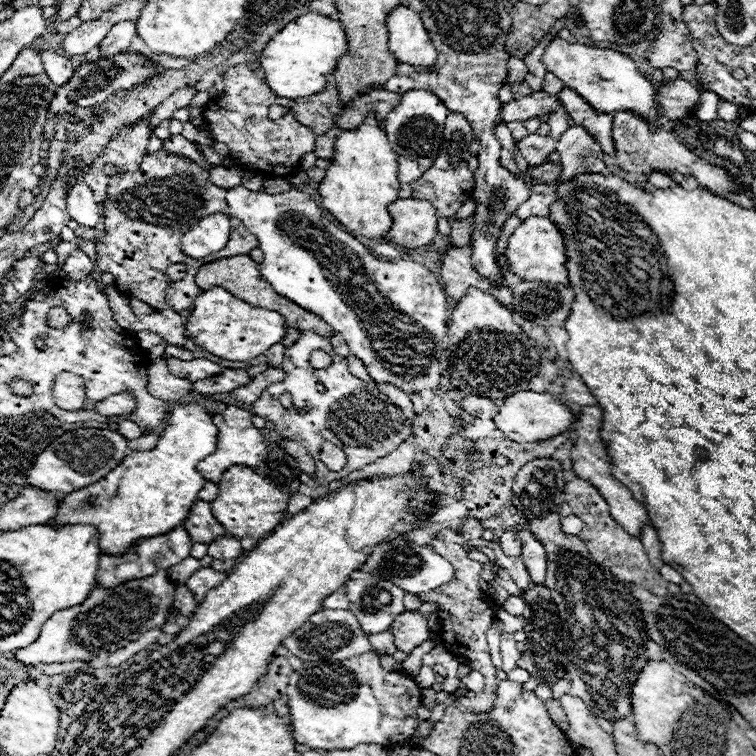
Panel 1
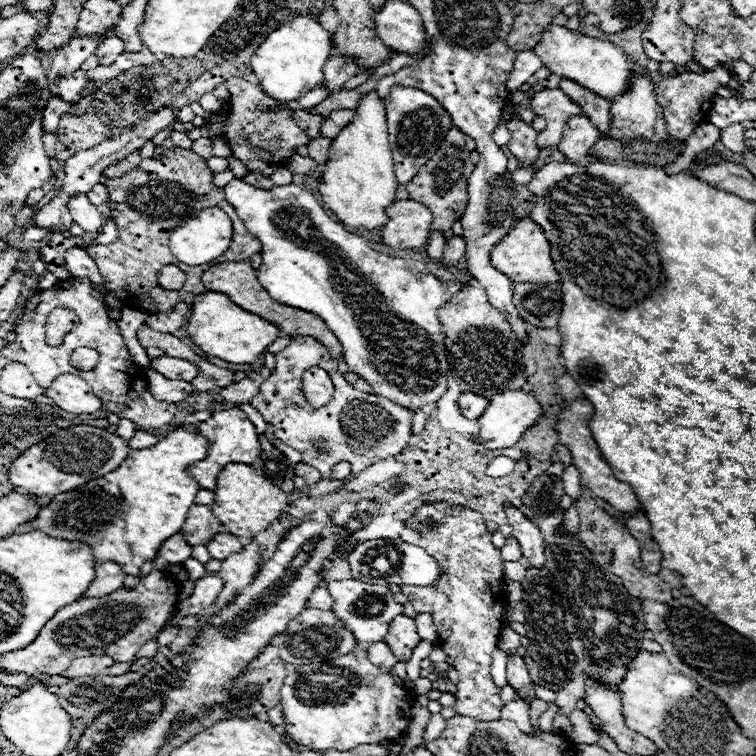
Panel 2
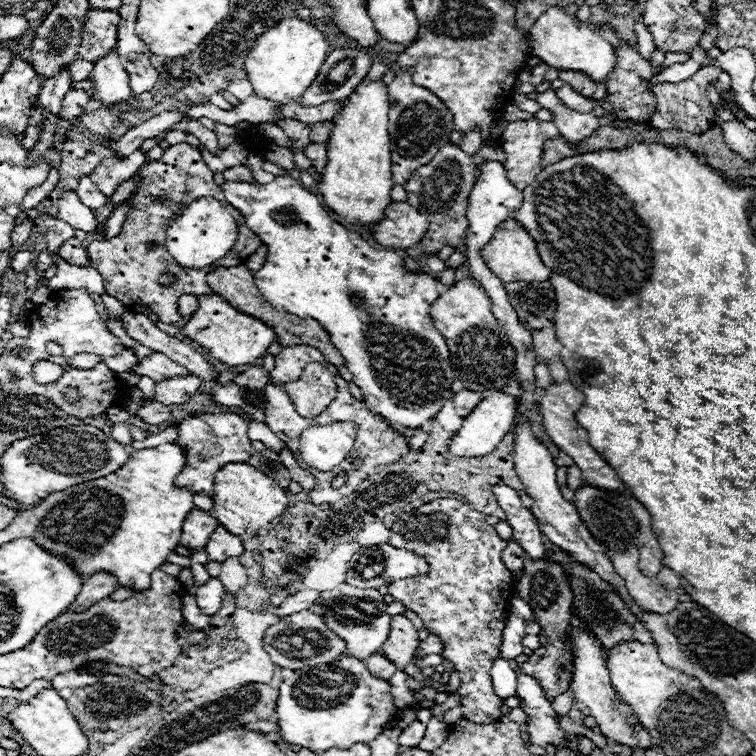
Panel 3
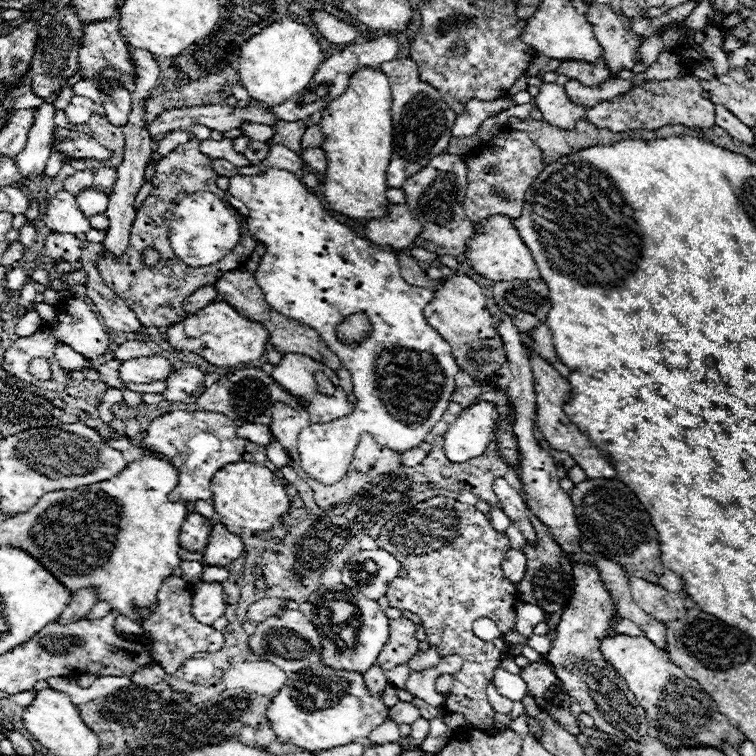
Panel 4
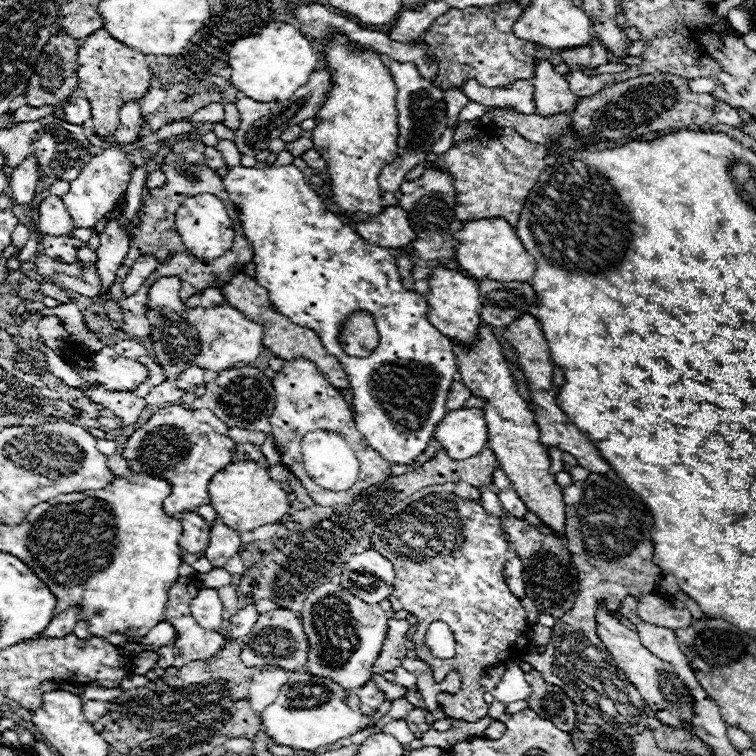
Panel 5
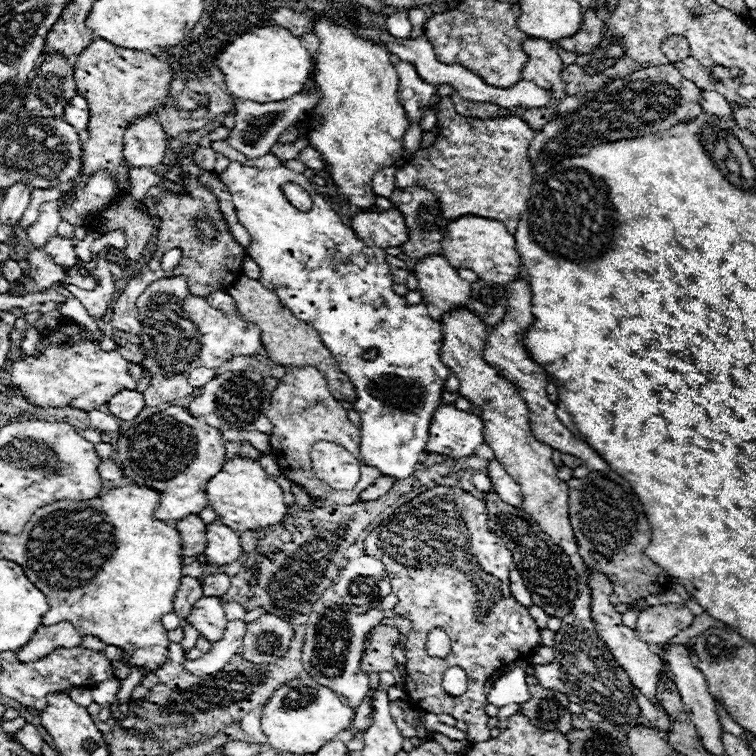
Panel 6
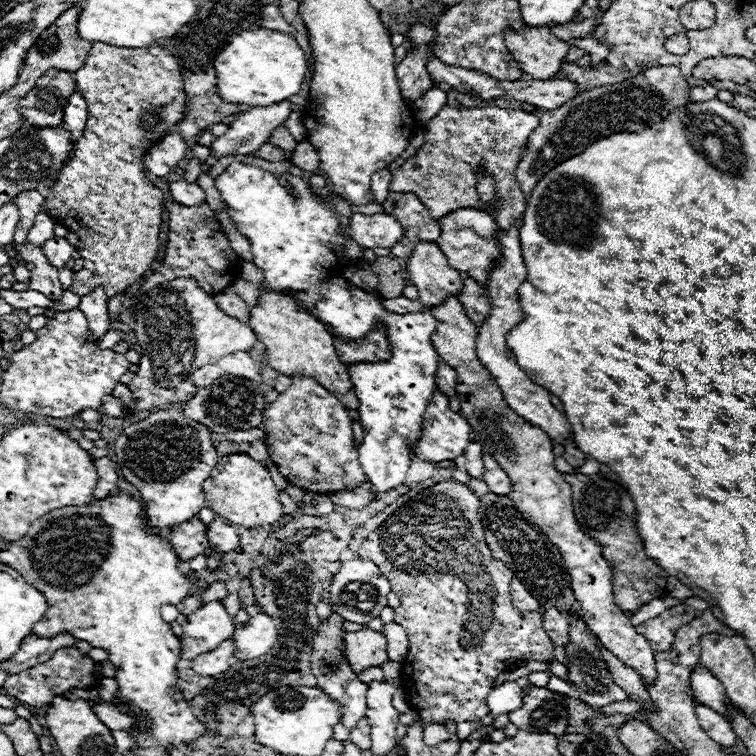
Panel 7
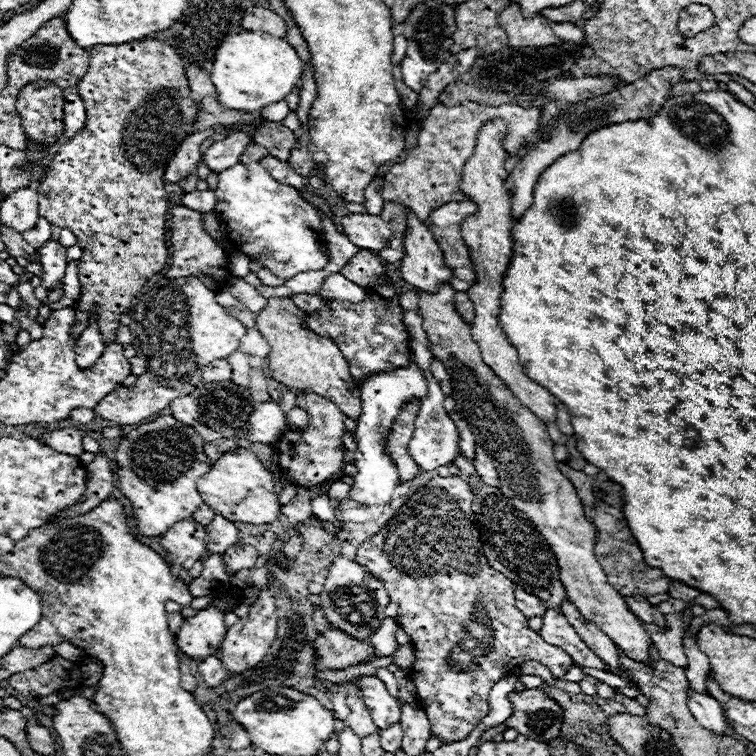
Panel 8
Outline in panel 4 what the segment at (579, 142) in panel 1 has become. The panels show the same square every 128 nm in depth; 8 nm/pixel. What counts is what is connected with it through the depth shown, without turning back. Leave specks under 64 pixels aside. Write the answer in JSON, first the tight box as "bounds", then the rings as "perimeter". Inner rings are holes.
{"bounds":[536,82,586,130],"perimeter":[[[556,82],[540,86],[540,94],[536,96],[536,108],[544,114],[546,122],[562,126],[564,130],[574,130],[576,122],[586,120],[586,112],[580,106],[572,104],[566,96],[564,86],[558,86]]]}

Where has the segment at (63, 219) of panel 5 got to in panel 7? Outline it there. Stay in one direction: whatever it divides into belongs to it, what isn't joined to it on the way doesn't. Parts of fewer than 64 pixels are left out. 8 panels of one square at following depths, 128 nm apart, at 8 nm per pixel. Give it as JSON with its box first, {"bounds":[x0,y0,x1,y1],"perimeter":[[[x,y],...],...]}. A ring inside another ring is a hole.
{"bounds":[28,212,54,246],"perimeter":[[[38,212],[38,218],[34,220],[34,226],[28,232],[28,242],[34,246],[42,246],[46,240],[50,240],[54,236],[54,218],[50,218],[50,214],[46,212]]]}

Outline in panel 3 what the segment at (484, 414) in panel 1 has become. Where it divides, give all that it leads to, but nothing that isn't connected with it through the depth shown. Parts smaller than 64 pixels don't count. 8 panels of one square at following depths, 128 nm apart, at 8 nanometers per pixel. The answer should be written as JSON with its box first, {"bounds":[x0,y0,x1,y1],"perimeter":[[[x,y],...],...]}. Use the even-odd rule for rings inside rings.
{"bounds":[452,390,484,416],"perimeter":[[[460,390],[458,394],[454,394],[452,402],[454,402],[454,408],[460,416],[468,416],[476,406],[478,402],[482,402],[484,396],[482,392],[472,392],[472,390]]]}

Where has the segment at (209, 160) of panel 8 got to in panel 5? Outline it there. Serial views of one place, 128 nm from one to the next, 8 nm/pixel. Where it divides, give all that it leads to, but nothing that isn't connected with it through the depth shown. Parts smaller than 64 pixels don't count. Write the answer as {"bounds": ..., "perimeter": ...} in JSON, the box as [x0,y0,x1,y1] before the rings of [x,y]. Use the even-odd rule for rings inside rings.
{"bounds":[234,68,332,156],"perimeter":[[[328,68],[324,70],[316,70],[310,76],[310,82],[306,82],[306,86],[298,88],[294,92],[294,96],[286,102],[254,102],[252,98],[242,98],[236,102],[238,110],[240,110],[240,128],[234,132],[234,144],[238,148],[238,152],[248,154],[248,156],[258,156],[258,152],[266,150],[270,140],[280,138],[280,132],[292,124],[300,124],[306,118],[314,118],[318,114],[318,110],[324,106],[328,92],[332,88],[332,72]]]}

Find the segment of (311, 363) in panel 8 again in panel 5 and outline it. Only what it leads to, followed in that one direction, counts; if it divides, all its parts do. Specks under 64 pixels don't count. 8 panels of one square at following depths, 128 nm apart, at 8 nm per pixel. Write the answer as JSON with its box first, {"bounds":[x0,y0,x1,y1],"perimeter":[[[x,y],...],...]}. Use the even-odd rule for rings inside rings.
{"bounds":[220,274,348,390],"perimeter":[[[236,274],[226,286],[220,288],[220,292],[224,294],[226,302],[228,302],[232,308],[240,310],[246,318],[250,318],[252,322],[258,322],[258,324],[264,328],[264,340],[262,340],[262,342],[264,342],[264,346],[266,346],[274,356],[284,358],[284,360],[294,360],[294,358],[300,358],[300,356],[302,356],[302,358],[308,358],[308,360],[312,360],[312,362],[322,370],[322,374],[326,374],[326,378],[328,378],[330,384],[334,384],[334,386],[340,388],[340,390],[342,390],[342,388],[348,388],[348,376],[346,376],[346,372],[342,370],[340,362],[338,362],[332,354],[326,352],[326,348],[322,346],[318,334],[316,334],[314,330],[302,328],[302,326],[294,324],[290,318],[278,314],[278,312],[272,308],[270,300],[268,300],[266,288],[262,288],[254,278],[246,276],[246,274]]]}

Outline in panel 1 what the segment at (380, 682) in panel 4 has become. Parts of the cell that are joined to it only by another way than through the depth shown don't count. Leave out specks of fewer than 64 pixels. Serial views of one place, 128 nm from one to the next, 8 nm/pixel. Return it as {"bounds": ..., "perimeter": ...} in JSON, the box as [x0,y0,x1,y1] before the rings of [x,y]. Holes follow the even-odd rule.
{"bounds":[370,630,396,654],"perimeter":[[[390,630],[382,632],[382,634],[374,634],[370,636],[370,644],[374,646],[374,650],[378,654],[394,654],[396,646],[394,646],[394,634]]]}

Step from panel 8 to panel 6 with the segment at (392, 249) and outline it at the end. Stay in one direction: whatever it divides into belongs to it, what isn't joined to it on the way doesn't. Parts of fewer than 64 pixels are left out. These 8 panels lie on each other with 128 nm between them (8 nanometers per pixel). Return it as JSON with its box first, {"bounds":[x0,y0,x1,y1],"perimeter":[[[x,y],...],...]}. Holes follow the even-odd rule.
{"bounds":[390,186,450,258],"perimeter":[[[410,186],[408,188],[414,196],[410,196],[408,202],[402,202],[402,196],[400,196],[400,190],[394,190],[394,194],[390,196],[390,202],[394,204],[394,208],[398,208],[406,220],[406,226],[408,226],[408,242],[402,244],[402,252],[410,258],[426,258],[426,256],[432,256],[432,254],[442,254],[442,238],[448,234],[448,224],[450,220],[442,216],[442,208],[440,208],[440,202],[438,198],[422,188],[422,186]]]}

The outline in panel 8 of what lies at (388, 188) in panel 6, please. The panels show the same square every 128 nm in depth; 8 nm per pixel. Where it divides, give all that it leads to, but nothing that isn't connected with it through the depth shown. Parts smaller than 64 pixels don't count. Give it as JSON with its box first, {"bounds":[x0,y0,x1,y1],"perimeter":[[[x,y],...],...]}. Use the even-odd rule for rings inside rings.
{"bounds":[364,176,384,214],"perimeter":[[[376,176],[376,178],[370,182],[370,186],[366,188],[364,206],[366,206],[366,212],[368,212],[368,214],[380,214],[380,212],[382,212],[382,206],[384,206],[382,186],[384,186],[384,178]]]}

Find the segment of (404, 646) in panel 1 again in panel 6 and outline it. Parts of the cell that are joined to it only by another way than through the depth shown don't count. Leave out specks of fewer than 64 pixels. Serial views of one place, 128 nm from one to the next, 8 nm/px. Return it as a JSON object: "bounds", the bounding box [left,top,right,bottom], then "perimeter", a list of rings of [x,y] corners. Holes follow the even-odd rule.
{"bounds":[362,624,402,672],"perimeter":[[[380,624],[370,632],[368,648],[362,658],[362,670],[364,672],[390,672],[396,666],[396,660],[392,656],[394,646],[400,642],[402,632],[396,626]]]}

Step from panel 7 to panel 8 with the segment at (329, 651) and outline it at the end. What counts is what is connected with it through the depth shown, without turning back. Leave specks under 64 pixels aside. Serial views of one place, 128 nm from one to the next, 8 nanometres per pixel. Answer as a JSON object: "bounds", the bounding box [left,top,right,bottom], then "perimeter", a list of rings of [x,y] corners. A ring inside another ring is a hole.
{"bounds":[326,682,378,738],"perimeter":[[[342,682],[342,684],[332,684],[332,688],[328,688],[326,692],[328,692],[326,696],[332,702],[336,718],[342,720],[346,726],[350,726],[354,734],[362,738],[372,732],[378,732],[378,728],[370,718],[368,708],[362,702],[362,692],[358,690],[358,686],[354,686],[352,682]]]}

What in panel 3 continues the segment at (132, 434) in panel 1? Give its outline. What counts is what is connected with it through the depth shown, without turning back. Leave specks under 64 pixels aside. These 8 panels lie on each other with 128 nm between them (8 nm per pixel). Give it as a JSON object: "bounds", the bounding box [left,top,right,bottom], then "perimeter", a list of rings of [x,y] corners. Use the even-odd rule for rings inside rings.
{"bounds":[109,422,130,444],"perimeter":[[[126,422],[114,424],[109,436],[112,436],[113,440],[122,442],[122,444],[128,444],[128,442],[130,442],[130,424],[126,424]]]}

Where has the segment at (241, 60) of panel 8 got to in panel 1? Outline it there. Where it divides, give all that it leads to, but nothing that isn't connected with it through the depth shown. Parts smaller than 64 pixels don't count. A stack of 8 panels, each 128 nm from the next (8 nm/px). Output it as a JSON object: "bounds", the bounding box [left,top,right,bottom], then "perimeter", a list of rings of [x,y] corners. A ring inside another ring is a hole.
{"bounds":[260,14,348,98],"perimeter":[[[304,14],[286,24],[262,50],[260,68],[270,90],[280,98],[308,98],[324,90],[328,74],[336,70],[340,56],[348,54],[346,32],[340,20],[332,20],[322,14]]]}

